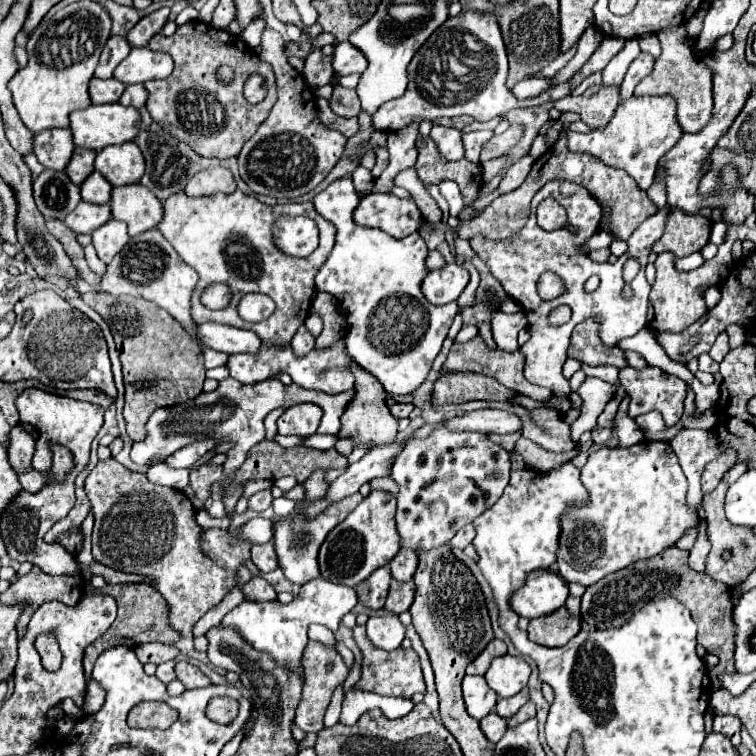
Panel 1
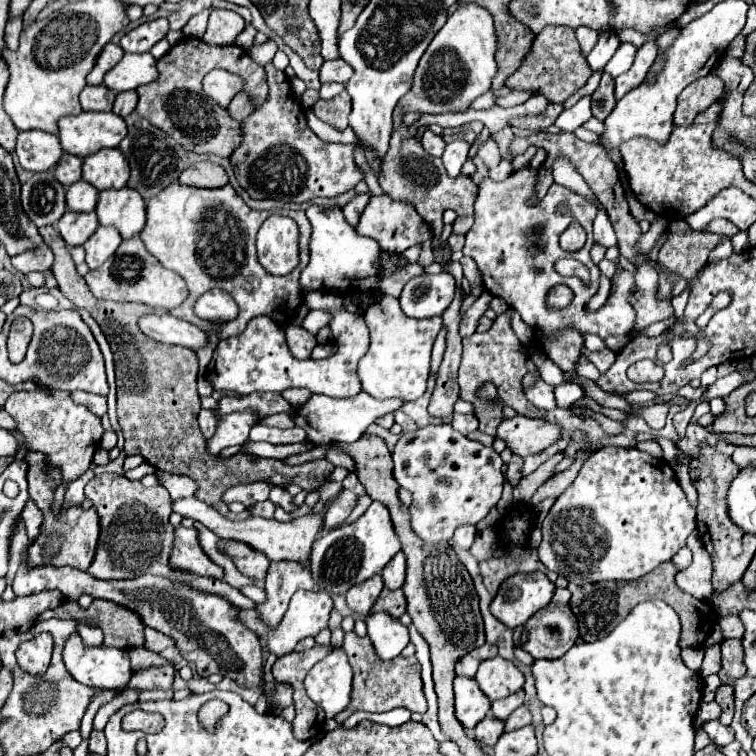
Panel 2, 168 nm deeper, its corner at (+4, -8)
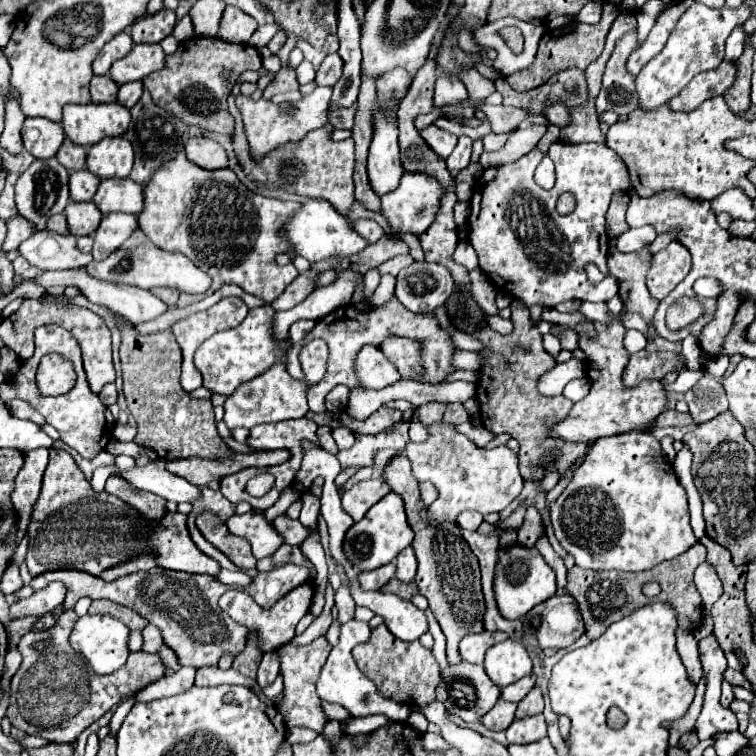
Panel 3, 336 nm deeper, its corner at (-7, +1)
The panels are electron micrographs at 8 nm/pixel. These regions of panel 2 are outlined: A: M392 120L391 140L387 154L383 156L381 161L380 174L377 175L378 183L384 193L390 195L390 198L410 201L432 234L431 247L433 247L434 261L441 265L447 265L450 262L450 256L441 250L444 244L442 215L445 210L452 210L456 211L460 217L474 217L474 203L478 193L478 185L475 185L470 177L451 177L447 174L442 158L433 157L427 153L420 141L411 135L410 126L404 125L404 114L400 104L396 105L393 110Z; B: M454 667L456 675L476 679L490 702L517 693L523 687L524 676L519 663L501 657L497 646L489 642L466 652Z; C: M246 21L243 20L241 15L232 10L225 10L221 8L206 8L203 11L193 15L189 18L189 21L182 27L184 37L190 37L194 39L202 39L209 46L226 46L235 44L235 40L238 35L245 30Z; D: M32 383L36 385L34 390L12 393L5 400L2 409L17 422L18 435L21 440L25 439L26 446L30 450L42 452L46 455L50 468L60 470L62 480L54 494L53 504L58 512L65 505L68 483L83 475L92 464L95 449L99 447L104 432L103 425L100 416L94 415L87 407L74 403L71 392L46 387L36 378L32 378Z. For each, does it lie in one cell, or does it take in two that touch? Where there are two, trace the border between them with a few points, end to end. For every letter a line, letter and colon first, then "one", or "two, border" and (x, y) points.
A: one
B: two, border (498, 654), (486, 658), (477, 667), (474, 677)
C: two, border (212, 9), (208, 15), (202, 38)
D: one

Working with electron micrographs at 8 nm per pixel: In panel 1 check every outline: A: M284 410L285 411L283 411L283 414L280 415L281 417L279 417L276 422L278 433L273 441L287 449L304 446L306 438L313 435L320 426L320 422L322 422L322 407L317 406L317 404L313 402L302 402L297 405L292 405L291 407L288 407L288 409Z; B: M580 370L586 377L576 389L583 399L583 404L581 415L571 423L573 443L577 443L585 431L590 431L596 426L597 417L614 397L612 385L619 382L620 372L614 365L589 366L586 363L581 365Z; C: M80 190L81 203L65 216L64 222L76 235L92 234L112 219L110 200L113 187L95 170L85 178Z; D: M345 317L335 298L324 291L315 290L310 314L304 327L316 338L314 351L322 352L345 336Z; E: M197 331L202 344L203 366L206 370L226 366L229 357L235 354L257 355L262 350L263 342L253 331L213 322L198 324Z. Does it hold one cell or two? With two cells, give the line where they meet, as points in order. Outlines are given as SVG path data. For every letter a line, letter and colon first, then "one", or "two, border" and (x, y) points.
A: two, border (278, 434), (298, 434), (306, 437)
B: two, border (586, 377), (588, 375), (597, 376), (611, 385)
C: two, border (81, 200), (96, 204), (109, 204)
D: two, border (310, 312), (313, 312), (322, 322), (322, 329), (315, 337)
E: two, border (202, 344), (216, 350), (230, 355)

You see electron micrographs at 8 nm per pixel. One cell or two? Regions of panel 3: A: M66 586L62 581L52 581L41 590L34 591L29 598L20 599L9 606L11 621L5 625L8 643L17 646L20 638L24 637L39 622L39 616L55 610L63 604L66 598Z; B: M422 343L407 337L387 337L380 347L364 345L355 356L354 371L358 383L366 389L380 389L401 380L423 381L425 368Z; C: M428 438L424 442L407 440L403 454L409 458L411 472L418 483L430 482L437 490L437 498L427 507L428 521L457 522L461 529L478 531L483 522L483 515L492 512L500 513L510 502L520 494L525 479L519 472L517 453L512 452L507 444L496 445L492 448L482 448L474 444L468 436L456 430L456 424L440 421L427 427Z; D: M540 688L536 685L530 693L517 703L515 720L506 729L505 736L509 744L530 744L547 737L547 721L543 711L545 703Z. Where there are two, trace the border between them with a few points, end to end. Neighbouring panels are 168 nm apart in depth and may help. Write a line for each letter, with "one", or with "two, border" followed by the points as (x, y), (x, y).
A: two, border (38, 617), (28, 615), (11, 620)
B: two, border (379, 347), (381, 353), (398, 371), (400, 378)
C: two, border (483, 514), (473, 510), (465, 510), (457, 517), (457, 521)
D: two, border (542, 714), (536, 713), (515, 719)

